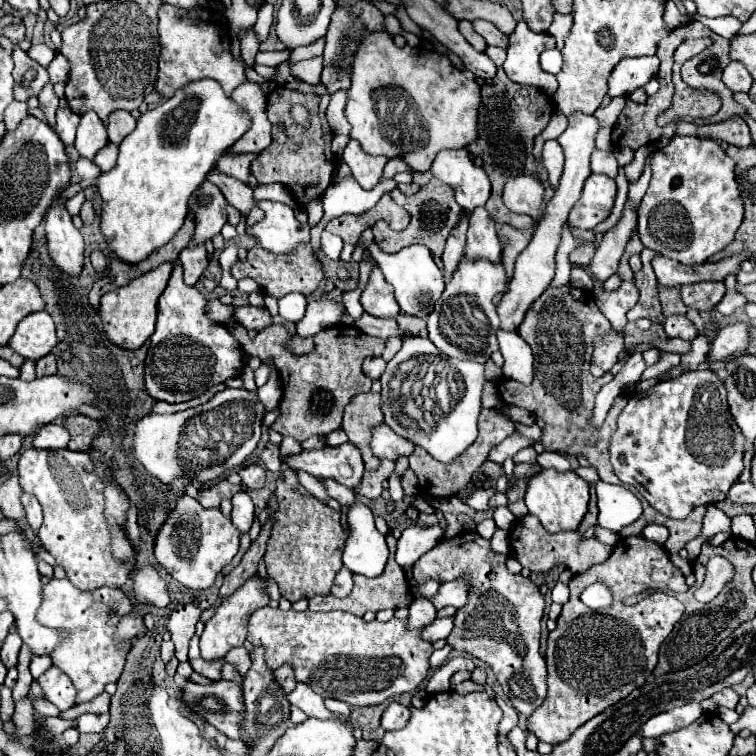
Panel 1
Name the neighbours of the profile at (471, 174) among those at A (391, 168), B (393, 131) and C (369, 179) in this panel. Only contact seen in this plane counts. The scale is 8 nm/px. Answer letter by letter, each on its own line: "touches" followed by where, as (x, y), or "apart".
A: apart
B: touches (442, 151)
C: apart

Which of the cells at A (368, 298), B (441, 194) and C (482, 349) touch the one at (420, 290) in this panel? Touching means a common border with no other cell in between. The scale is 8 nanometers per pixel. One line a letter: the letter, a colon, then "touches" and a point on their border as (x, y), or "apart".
A: touches (391, 286)
B: touches (404, 247)
C: touches (437, 300)

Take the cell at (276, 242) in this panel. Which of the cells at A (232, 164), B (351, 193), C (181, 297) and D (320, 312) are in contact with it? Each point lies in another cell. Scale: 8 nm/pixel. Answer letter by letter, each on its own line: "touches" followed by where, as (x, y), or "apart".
A: apart
B: touches (310, 234)
C: apart
D: apart

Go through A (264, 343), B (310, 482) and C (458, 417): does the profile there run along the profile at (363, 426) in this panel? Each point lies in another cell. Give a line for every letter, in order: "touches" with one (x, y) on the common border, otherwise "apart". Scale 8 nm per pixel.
A: touches (348, 403)
B: apart
C: touches (381, 408)

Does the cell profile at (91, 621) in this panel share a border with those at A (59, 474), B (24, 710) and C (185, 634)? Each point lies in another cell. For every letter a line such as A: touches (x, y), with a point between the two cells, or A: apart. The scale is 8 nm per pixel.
A: touches (90, 589)
B: apart
C: apart

